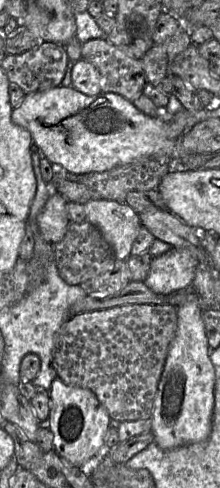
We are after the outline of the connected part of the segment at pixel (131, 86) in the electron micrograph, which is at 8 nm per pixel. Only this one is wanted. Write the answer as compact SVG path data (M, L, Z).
M106 38L81 44L82 58L92 63L102 79L102 92L115 93L133 102L147 83L141 59L131 57Z

